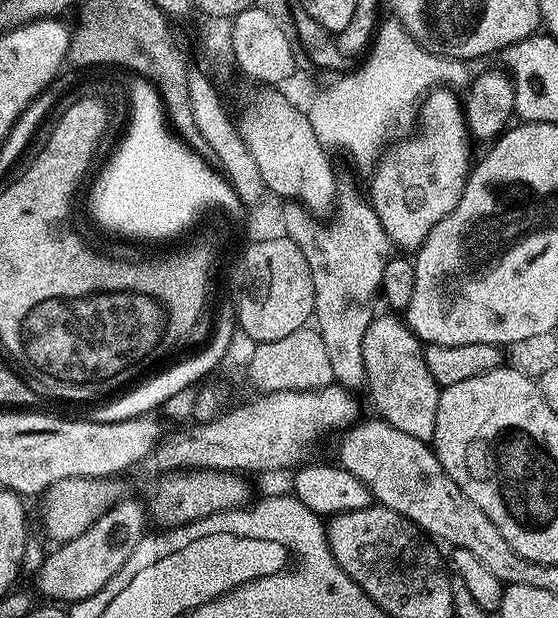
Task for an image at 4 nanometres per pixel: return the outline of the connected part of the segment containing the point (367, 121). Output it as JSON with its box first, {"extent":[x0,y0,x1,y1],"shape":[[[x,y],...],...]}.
{"extent":[306,20,470,172],"shape":[[[399,20],[391,21],[381,21],[377,25],[374,41],[363,61],[333,77],[336,79],[325,90],[318,91],[306,107],[310,128],[314,128],[314,136],[318,136],[324,149],[329,152],[341,150],[365,172],[375,167],[389,144],[403,139],[417,125],[420,103],[429,90],[464,88],[470,81],[463,61],[444,58],[422,48]]]}

